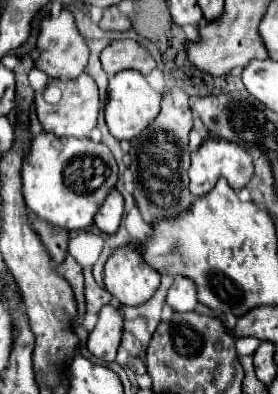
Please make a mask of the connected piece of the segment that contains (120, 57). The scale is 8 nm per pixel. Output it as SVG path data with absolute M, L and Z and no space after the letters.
M116 40L106 46L100 54L102 68L108 76L114 76L122 70L138 70L142 74L150 74L156 68L150 52L138 44L136 40Z

